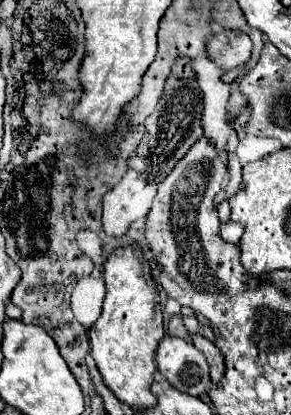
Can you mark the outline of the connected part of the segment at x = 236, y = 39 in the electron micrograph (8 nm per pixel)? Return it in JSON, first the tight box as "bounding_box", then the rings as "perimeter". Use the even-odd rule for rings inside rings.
{"bounding_box":[206,31,252,71],"perimeter":[[[220,31],[206,43],[208,59],[222,71],[230,71],[248,63],[252,53],[252,41],[242,31]]]}

